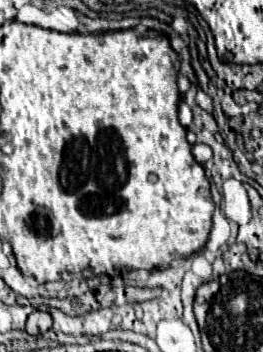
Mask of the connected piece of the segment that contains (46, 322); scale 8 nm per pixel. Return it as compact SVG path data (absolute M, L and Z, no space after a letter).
M33 310L27 318L27 332L29 334L45 334L53 326L53 318L45 310Z

